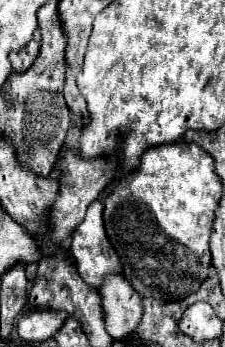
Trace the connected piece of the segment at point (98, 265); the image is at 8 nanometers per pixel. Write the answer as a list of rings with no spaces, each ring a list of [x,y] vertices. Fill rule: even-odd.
[[[95,200],[87,208],[85,220],[73,232],[71,254],[79,276],[93,288],[99,288],[107,274],[123,274],[119,254],[103,230],[103,202]]]

